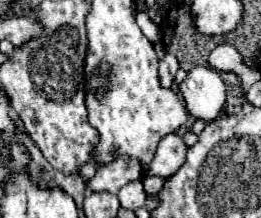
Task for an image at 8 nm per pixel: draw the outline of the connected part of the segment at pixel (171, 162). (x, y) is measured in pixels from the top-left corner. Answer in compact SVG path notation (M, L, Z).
M169 133L159 141L157 153L153 157L153 161L149 163L145 175L157 175L157 177L169 177L173 175L185 161L185 153L187 153L187 145L183 143L183 139L177 133Z

